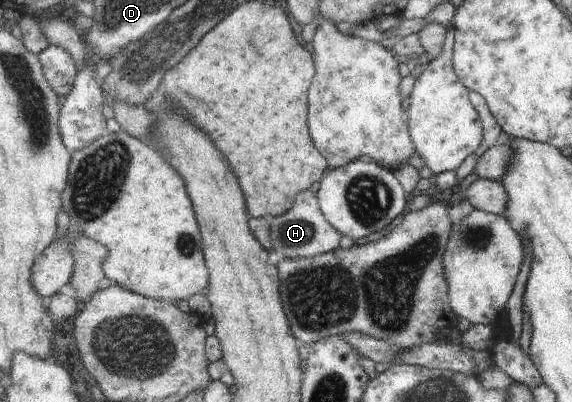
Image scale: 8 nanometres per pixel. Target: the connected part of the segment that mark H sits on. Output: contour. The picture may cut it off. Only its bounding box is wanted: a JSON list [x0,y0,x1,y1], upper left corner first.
[265,190,344,260]

